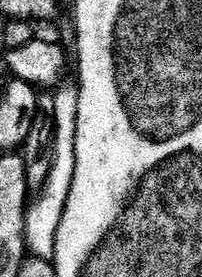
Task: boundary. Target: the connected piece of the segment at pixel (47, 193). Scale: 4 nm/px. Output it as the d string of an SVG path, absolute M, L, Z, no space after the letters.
M60 86L55 89L56 116L54 115L54 159L48 175L48 182L43 192L39 193L28 209L27 226L24 227L27 251L44 260L52 260L48 248L56 248L58 228L62 222L62 214L66 210L66 202L70 198L70 186L74 182L74 166L76 165L76 135L78 134L78 98L79 87Z

